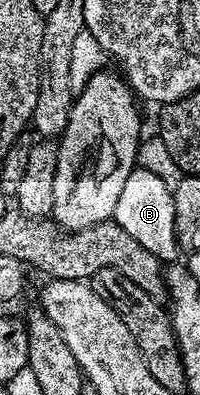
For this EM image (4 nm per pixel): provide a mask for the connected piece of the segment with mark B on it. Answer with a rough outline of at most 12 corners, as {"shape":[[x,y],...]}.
{"shape":[[132,169],[114,221],[164,264],[182,253],[173,187]]}

